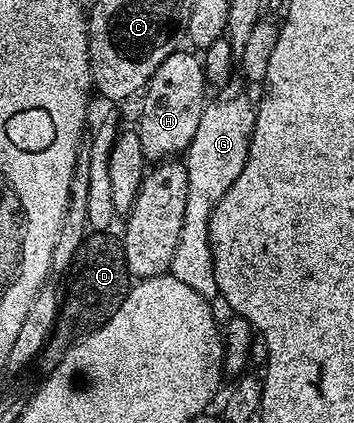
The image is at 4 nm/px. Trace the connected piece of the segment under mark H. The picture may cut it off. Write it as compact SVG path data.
M179 48L151 76L143 91L141 115L137 118L135 129L139 144L143 144L143 156L146 163L156 164L184 155L191 144L195 132L199 129L199 119L205 111L207 83L202 59L188 49Z

